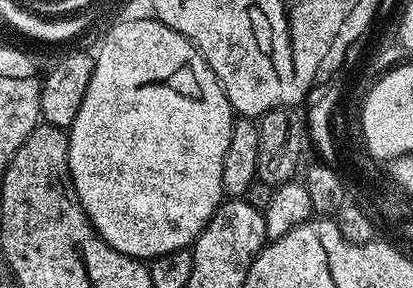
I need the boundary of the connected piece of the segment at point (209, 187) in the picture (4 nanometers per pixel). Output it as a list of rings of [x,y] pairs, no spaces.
[[[154,20],[123,22],[113,26],[106,36],[101,37],[98,56],[94,60],[92,82],[88,82],[88,94],[84,94],[84,102],[80,102],[80,114],[76,114],[76,122],[72,122],[72,126],[68,129],[70,177],[82,208],[94,224],[94,231],[104,238],[104,242],[108,242],[108,246],[120,250],[120,254],[133,256],[134,259],[143,262],[155,260],[160,254],[168,254],[172,250],[190,248],[224,199],[222,191],[224,150],[228,150],[228,138],[232,138],[235,119],[234,107],[228,102],[220,82],[212,74],[205,58],[179,32]]]

